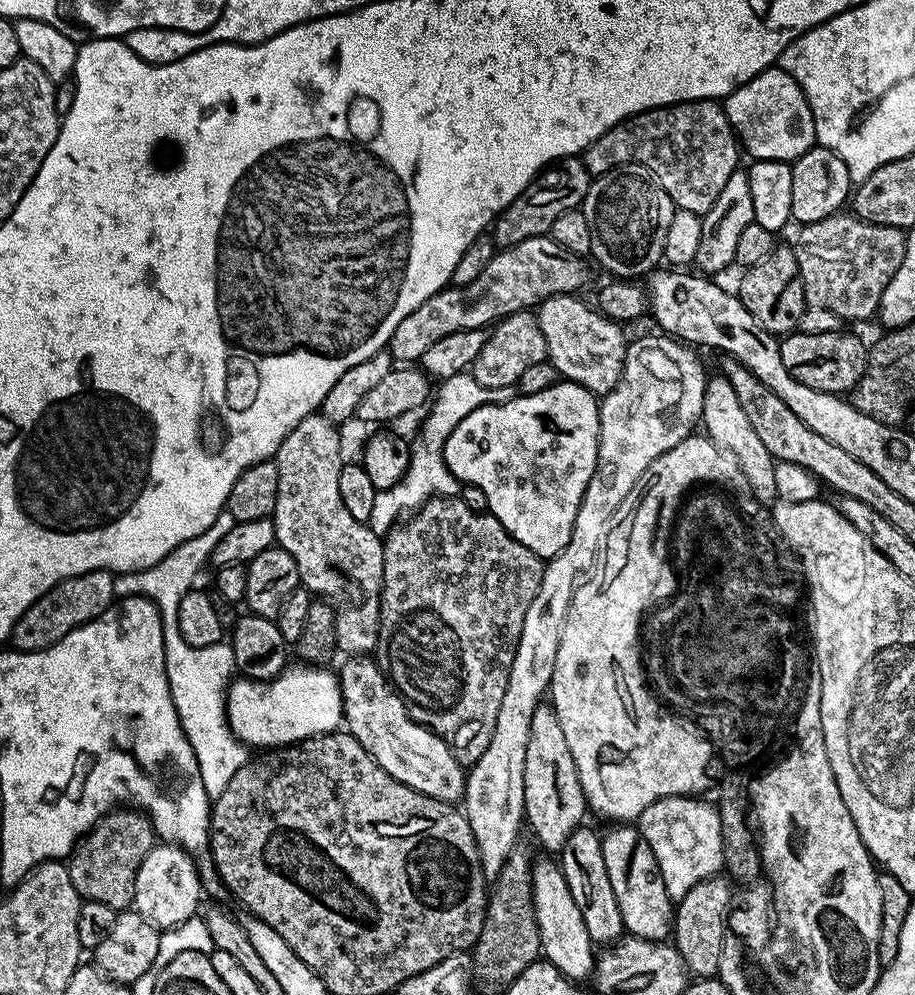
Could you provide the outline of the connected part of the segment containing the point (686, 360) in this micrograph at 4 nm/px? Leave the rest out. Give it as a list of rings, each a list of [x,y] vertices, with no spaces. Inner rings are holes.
[[[667,334],[655,335],[640,336],[629,343],[620,381],[612,392],[607,392],[599,401],[598,462],[590,478],[590,486],[586,486],[586,494],[582,494],[582,506],[578,506],[578,518],[574,518],[570,542],[566,542],[564,549],[544,565],[542,586],[538,586],[538,594],[534,594],[534,602],[530,602],[530,610],[526,610],[526,618],[522,621],[522,634],[518,638],[514,662],[510,666],[506,694],[502,694],[502,706],[498,706],[498,719],[494,721],[494,734],[490,734],[490,746],[486,746],[482,758],[478,758],[478,762],[470,765],[466,772],[462,811],[470,822],[484,878],[489,882],[495,881],[506,858],[510,858],[510,854],[518,847],[519,840],[516,839],[520,836],[520,824],[522,828],[525,823],[524,775],[526,745],[530,743],[530,721],[534,718],[534,710],[552,687],[554,662],[558,659],[558,646],[562,642],[562,626],[566,626],[566,614],[576,593],[576,585],[581,583],[582,577],[595,562],[596,551],[605,536],[606,522],[625,501],[626,494],[633,490],[638,478],[646,473],[650,462],[654,462],[662,454],[666,454],[666,450],[678,446],[678,442],[693,435],[695,428],[692,427],[701,423],[706,373],[704,374],[699,358],[692,353],[695,351],[689,345]]]

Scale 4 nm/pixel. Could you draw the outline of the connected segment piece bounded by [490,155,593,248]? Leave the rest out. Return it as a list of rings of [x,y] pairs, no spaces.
[[[579,155],[563,156],[548,165],[536,179],[530,181],[526,190],[510,206],[497,215],[490,228],[490,235],[500,248],[509,248],[526,238],[546,236],[551,233],[554,218],[571,208],[580,208],[584,203],[593,177],[589,176]]]

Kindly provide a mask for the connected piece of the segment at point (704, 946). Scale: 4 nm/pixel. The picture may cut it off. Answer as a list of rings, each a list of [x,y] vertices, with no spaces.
[[[724,874],[704,879],[677,901],[673,913],[673,945],[682,954],[689,973],[701,979],[711,979],[720,971],[727,911],[731,908],[734,895],[734,888],[731,886],[733,887],[731,879]]]

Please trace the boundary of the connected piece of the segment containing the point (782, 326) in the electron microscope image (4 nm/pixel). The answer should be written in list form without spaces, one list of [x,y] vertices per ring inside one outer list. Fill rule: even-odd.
[[[777,246],[770,258],[762,258],[758,266],[747,269],[743,275],[738,295],[748,313],[754,318],[754,322],[758,322],[762,330],[772,333],[777,338],[797,331],[806,305],[795,247]]]

